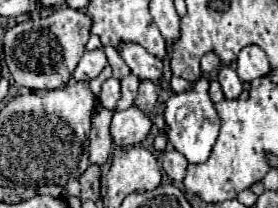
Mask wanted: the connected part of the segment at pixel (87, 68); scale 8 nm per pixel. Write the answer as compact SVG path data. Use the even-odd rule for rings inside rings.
M99 47L99 49L95 49L95 51L87 51L87 53L81 57L81 61L79 61L73 77L75 77L77 81L91 81L91 79L95 79L95 77L103 71L105 65L107 65L107 57L105 57L103 47Z

